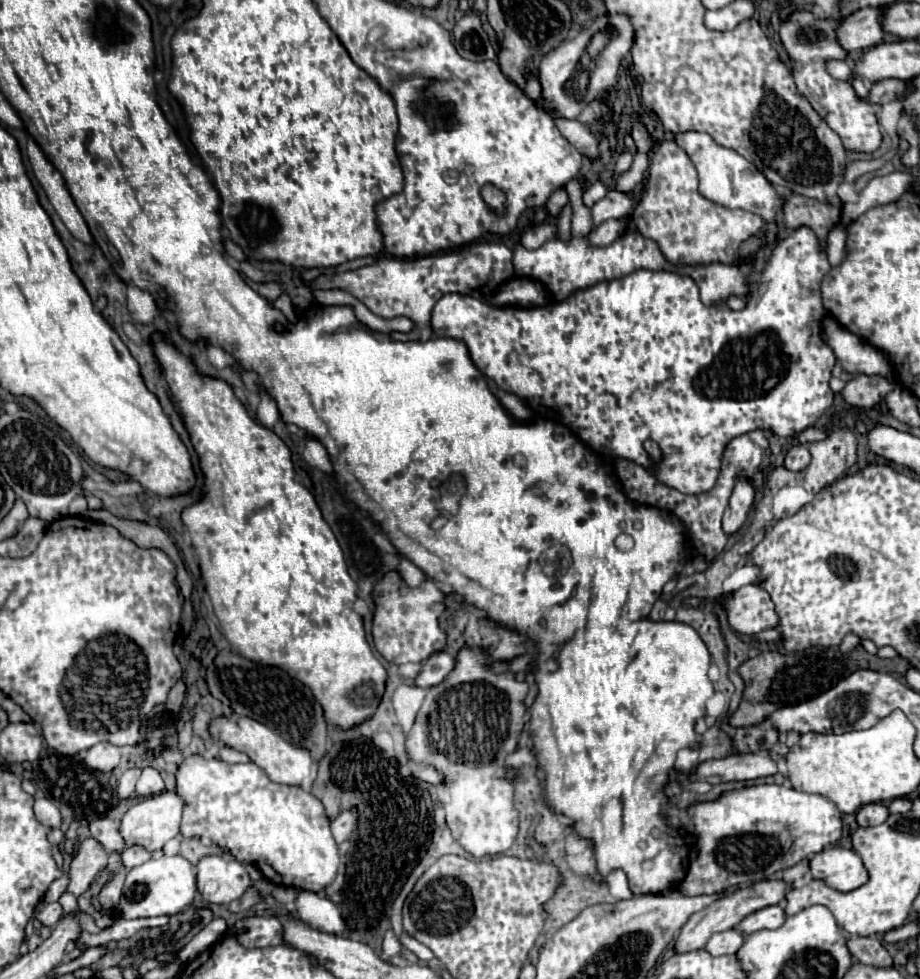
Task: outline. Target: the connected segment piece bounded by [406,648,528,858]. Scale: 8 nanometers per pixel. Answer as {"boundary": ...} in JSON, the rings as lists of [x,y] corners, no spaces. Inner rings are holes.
{"boundary":[[[464,648],[458,658],[456,658],[456,668],[442,684],[434,686],[444,692],[440,692],[440,698],[436,706],[430,704],[430,710],[426,708],[418,714],[416,724],[408,732],[406,748],[408,756],[412,762],[418,764],[436,764],[444,774],[446,782],[450,786],[450,802],[444,804],[446,810],[446,822],[450,830],[454,832],[456,840],[464,846],[466,852],[470,852],[474,858],[484,858],[484,856],[496,856],[506,852],[516,834],[518,834],[518,812],[514,808],[514,786],[506,782],[504,778],[496,778],[494,772],[502,764],[502,760],[516,750],[518,744],[518,734],[522,730],[522,716],[526,712],[525,698],[528,692],[526,682],[516,682],[512,674],[496,674],[492,666],[484,664],[482,652],[480,650],[470,650]],[[512,692],[520,692],[521,704],[514,704]]]}

